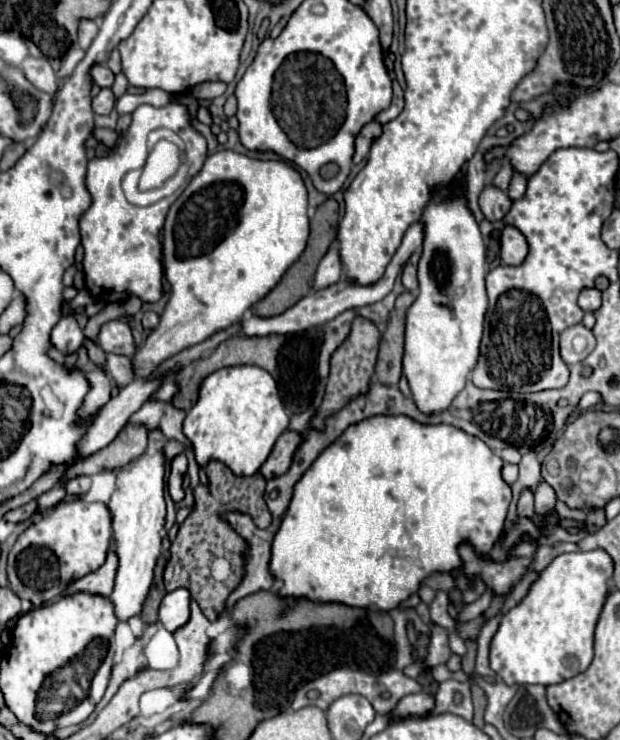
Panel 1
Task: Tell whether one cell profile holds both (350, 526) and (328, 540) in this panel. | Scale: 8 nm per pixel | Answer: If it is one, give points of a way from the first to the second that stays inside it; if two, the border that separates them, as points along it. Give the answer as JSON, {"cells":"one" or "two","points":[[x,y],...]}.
{"cells":"one","points":[[334,527]]}

